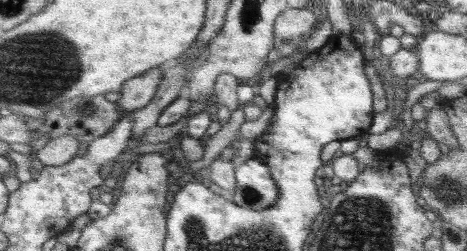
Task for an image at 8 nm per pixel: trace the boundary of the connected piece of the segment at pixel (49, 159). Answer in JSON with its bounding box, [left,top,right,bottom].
[36,135,80,166]

